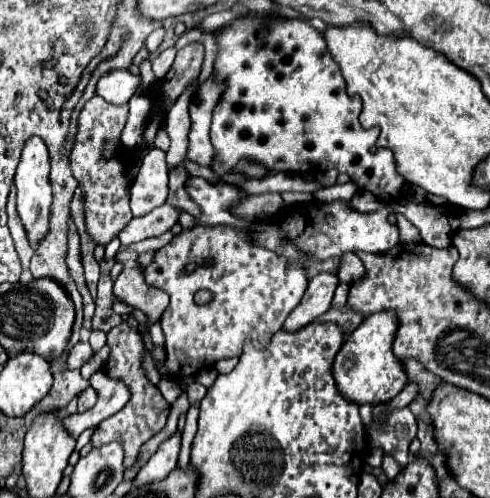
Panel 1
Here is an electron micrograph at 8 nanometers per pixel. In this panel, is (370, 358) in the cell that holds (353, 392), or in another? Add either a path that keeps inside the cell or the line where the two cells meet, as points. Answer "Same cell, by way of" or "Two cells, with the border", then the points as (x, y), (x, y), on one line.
Same cell, by way of (363, 375)

